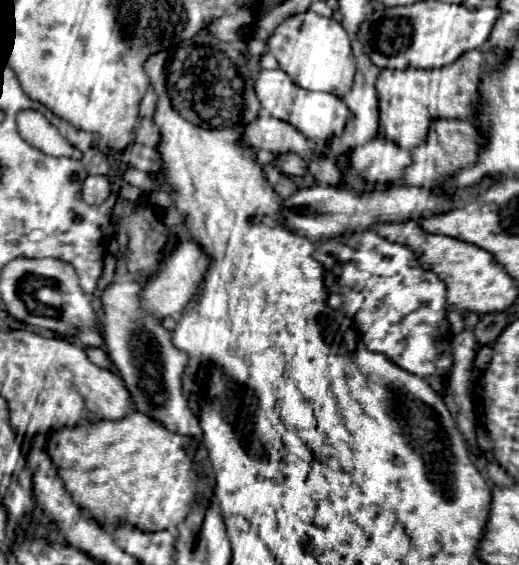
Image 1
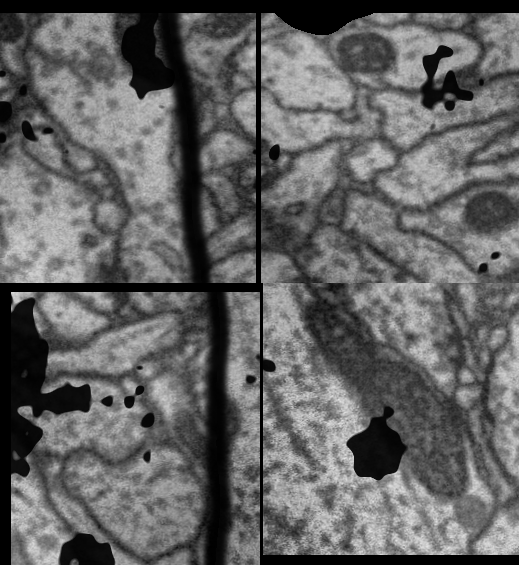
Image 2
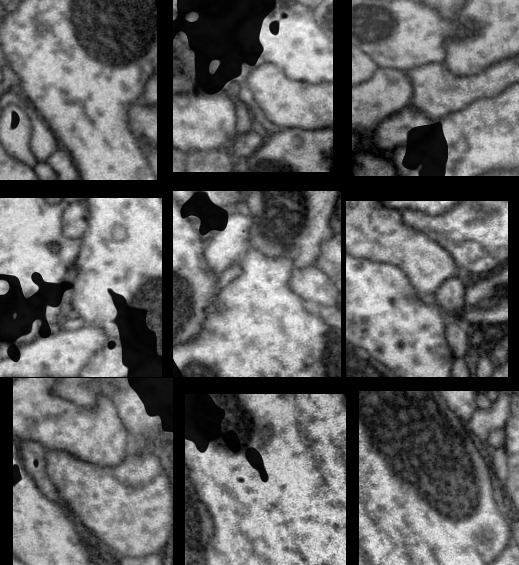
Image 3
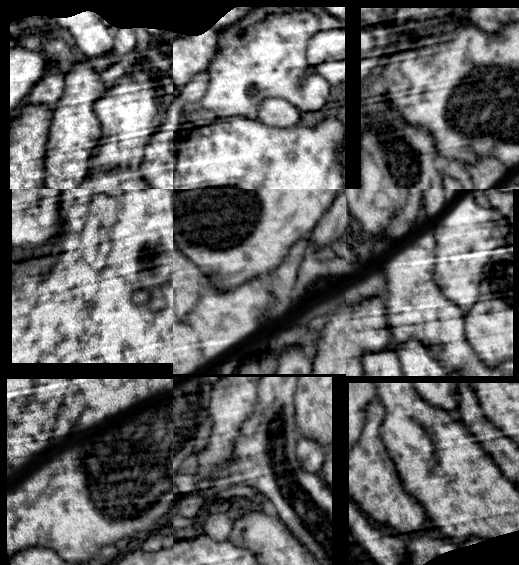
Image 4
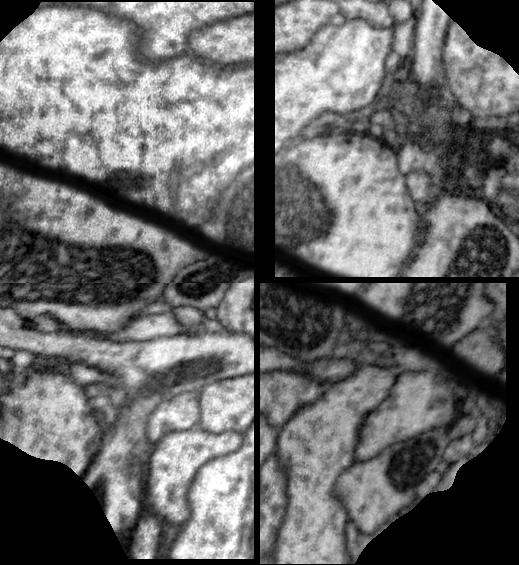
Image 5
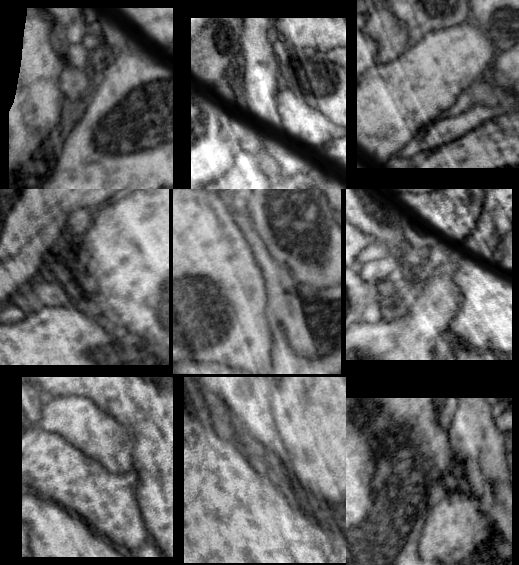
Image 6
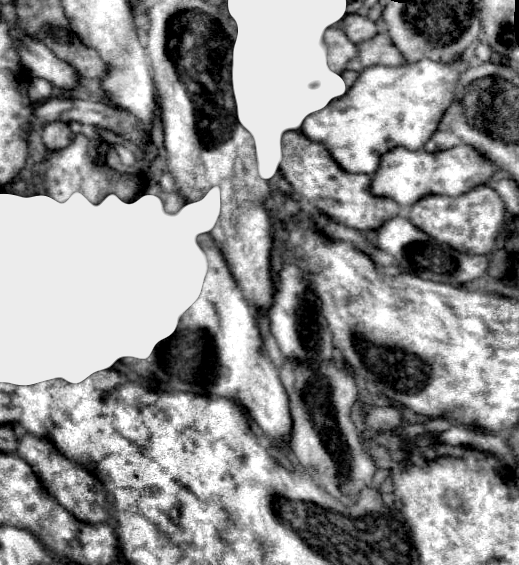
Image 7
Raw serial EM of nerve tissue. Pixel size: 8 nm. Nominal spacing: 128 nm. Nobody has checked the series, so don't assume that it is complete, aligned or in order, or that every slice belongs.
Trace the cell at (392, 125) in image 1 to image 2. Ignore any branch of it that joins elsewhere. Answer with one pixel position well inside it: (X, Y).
(408, 116)

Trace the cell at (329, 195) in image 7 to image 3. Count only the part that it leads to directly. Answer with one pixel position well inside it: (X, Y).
(367, 229)

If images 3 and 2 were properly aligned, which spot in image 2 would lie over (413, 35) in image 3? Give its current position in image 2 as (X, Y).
(395, 62)

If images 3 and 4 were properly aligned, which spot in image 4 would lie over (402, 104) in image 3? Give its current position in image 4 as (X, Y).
(438, 350)

